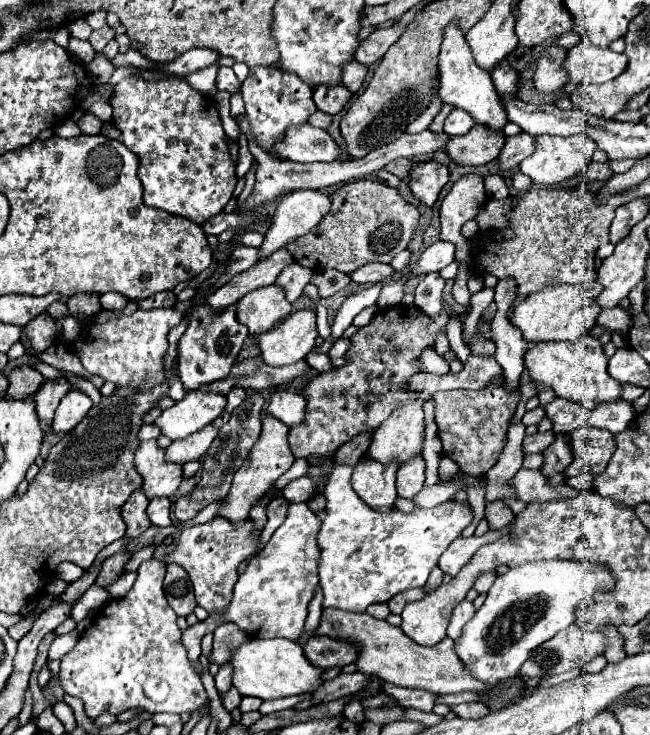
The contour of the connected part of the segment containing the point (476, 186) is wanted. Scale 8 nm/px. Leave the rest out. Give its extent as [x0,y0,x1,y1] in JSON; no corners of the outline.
[441,173,487,307]

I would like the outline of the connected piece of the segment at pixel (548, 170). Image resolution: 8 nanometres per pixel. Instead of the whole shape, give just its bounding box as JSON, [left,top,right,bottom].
[519,135,595,185]

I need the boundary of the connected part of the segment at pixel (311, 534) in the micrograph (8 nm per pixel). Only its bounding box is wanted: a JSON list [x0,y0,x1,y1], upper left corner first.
[183,503,321,676]

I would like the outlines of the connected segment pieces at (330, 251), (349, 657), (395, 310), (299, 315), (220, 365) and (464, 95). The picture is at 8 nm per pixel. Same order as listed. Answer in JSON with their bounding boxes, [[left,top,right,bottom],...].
[[287,177,419,273],[303,637,357,669],[289,305,449,459],[253,311,315,365],[177,303,249,391],[439,21,507,131]]

